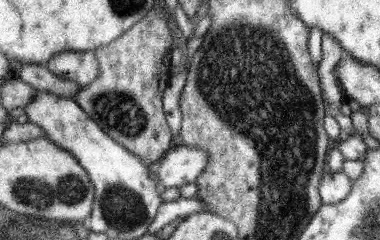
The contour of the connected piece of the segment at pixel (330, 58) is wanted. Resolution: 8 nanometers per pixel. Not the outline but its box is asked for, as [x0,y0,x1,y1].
[319,35,343,115]

